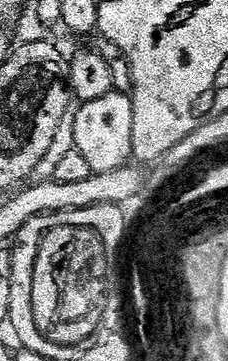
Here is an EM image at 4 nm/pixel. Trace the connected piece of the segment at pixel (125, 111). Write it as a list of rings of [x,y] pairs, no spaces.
[[[115,90],[96,97],[96,101],[81,104],[74,111],[74,149],[88,161],[91,173],[112,173],[131,162],[133,112],[133,98]]]

